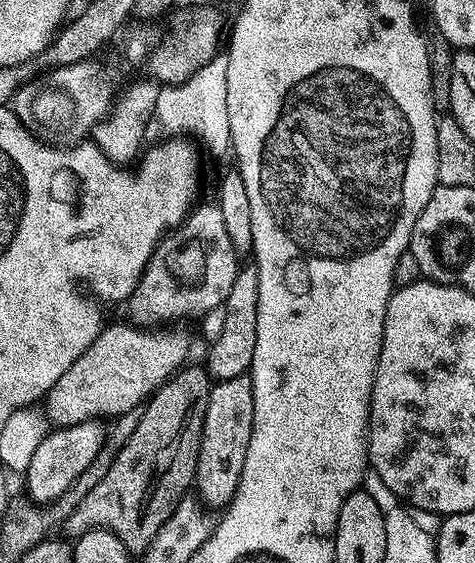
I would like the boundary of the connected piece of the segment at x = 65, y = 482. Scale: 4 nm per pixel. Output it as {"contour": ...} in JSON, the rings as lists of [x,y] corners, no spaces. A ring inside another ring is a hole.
{"contour":[[[90,420],[72,426],[60,426],[43,435],[41,444],[37,444],[37,452],[33,452],[33,460],[29,460],[29,468],[25,472],[27,488],[37,502],[51,502],[67,490],[93,459],[101,452],[101,444],[107,438],[108,427],[102,421]]]}

